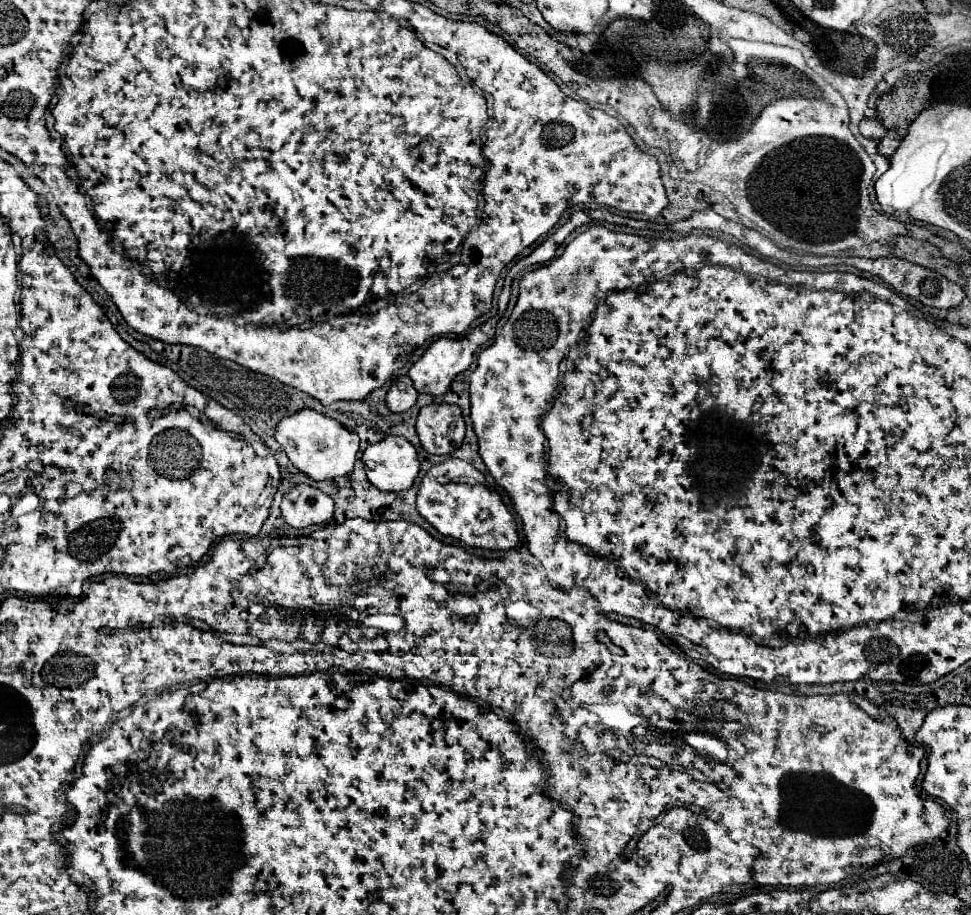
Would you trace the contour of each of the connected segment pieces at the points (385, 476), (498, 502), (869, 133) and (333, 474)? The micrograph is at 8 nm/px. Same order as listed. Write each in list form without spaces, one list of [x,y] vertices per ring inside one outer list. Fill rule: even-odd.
[[[387,436],[379,444],[369,446],[363,452],[361,460],[365,462],[369,482],[373,486],[377,486],[379,490],[385,490],[385,492],[403,492],[403,490],[409,490],[413,486],[413,480],[419,474],[419,466],[421,466],[415,446],[407,438],[401,438],[401,436]]]
[[[451,458],[435,464],[423,478],[417,494],[419,514],[443,536],[487,550],[509,550],[517,544],[517,524],[501,496],[485,484],[485,478],[469,462]]]
[[[865,118],[865,120],[861,120],[861,124],[859,124],[859,132],[865,136],[865,138],[871,138],[871,140],[881,140],[883,136],[885,136],[885,126],[877,120],[877,118]]]
[[[301,410],[293,416],[285,416],[275,430],[275,440],[283,446],[285,454],[311,480],[333,480],[345,476],[353,470],[357,452],[359,452],[359,436],[337,420],[331,420],[313,410]]]

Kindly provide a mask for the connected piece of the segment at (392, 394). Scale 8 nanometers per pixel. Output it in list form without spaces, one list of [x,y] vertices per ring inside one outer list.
[[[401,376],[391,384],[385,402],[387,402],[387,408],[391,412],[407,412],[415,404],[417,396],[419,396],[419,392],[415,390],[411,378]]]

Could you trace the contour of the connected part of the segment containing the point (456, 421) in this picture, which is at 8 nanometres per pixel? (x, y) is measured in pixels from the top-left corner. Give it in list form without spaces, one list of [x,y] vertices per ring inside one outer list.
[[[453,404],[423,406],[417,416],[417,434],[429,454],[451,454],[465,438],[461,408]]]

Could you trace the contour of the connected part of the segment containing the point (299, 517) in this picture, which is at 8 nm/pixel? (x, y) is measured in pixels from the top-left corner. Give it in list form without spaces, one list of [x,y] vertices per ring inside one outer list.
[[[297,484],[281,502],[281,514],[293,528],[325,524],[333,518],[333,510],[333,500],[309,484]]]

